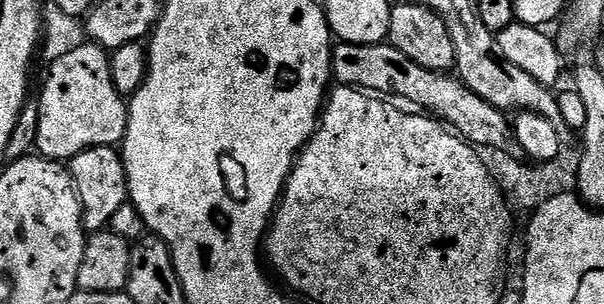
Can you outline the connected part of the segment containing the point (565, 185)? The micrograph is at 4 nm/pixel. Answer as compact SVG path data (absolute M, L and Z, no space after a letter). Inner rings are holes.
M481 145L477 148L481 162L491 172L499 189L512 209L527 208L534 210L542 208L549 198L571 192L579 182L580 153L560 151L557 158L542 162L528 162L526 159L513 158L505 149L495 149L493 145Z

